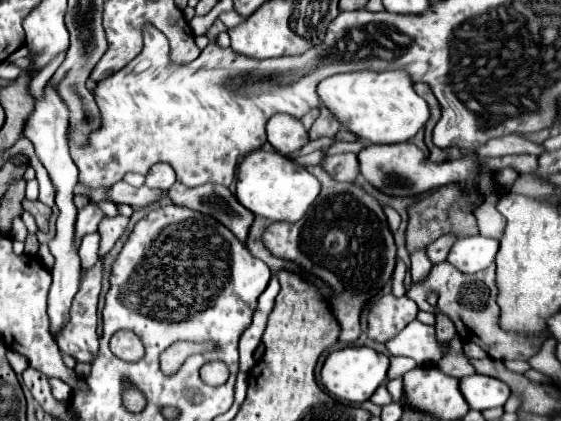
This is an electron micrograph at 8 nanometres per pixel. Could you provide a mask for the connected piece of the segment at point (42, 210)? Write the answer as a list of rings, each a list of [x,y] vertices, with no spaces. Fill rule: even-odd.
[[[23,201],[23,209],[27,211],[27,213],[31,213],[33,217],[35,217],[35,221],[37,221],[37,227],[39,227],[39,231],[43,231],[43,233],[49,233],[49,219],[51,219],[51,207],[47,207],[47,205],[43,205],[41,201]]]

